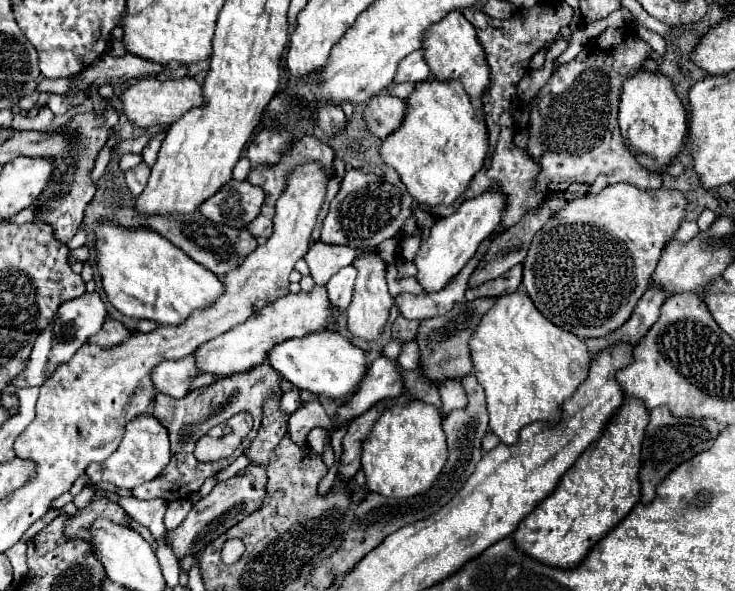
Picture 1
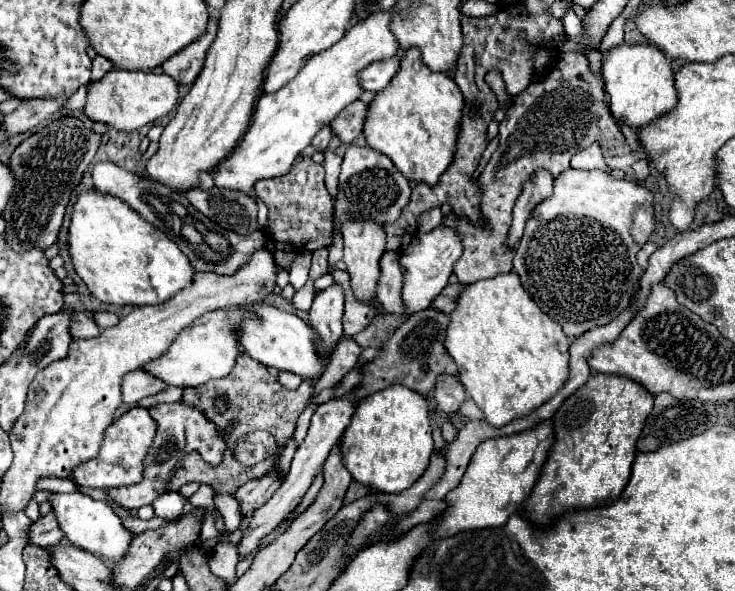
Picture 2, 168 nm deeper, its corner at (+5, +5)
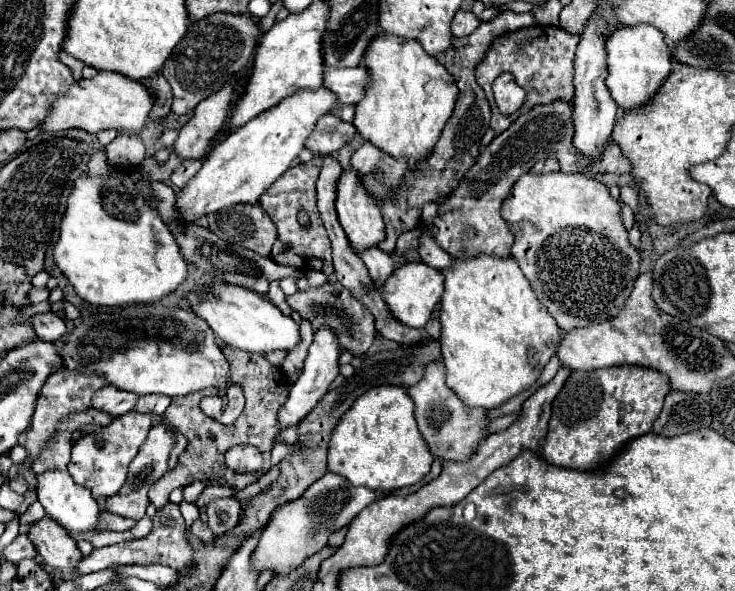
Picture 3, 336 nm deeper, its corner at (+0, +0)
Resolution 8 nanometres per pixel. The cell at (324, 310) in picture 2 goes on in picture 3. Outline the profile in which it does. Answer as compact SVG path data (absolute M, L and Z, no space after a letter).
M321 329L315 333L315 339L313 339L313 345L309 347L309 355L305 359L305 369L301 373L301 377L297 379L297 383L293 383L291 391L289 391L289 397L287 397L287 403L281 407L279 411L279 427L281 429L289 429L293 425L297 425L315 405L317 401L325 395L325 391L329 389L329 385L335 381L335 377L339 375L339 345L337 345L337 337L333 335L331 329Z

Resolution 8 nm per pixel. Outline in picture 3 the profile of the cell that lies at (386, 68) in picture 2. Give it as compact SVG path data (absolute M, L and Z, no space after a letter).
M363 65L353 69L325 69L323 87L337 93L337 105L331 111L357 103L363 97L367 79L369 79L369 73Z

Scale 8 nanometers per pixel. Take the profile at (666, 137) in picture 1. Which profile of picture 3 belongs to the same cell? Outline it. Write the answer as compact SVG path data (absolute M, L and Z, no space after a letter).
M623 25L605 39L607 49L607 89L621 109L637 109L649 101L669 75L671 51L663 33L653 25Z

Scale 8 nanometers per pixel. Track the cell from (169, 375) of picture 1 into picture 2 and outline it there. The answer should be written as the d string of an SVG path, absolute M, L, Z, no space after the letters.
M140 368L140 370L128 372L128 376L124 376L122 396L124 396L126 404L136 404L142 398L156 396L156 394L164 392L166 388L168 388L168 384L164 384L162 380L156 380L156 376L152 376L144 368Z

